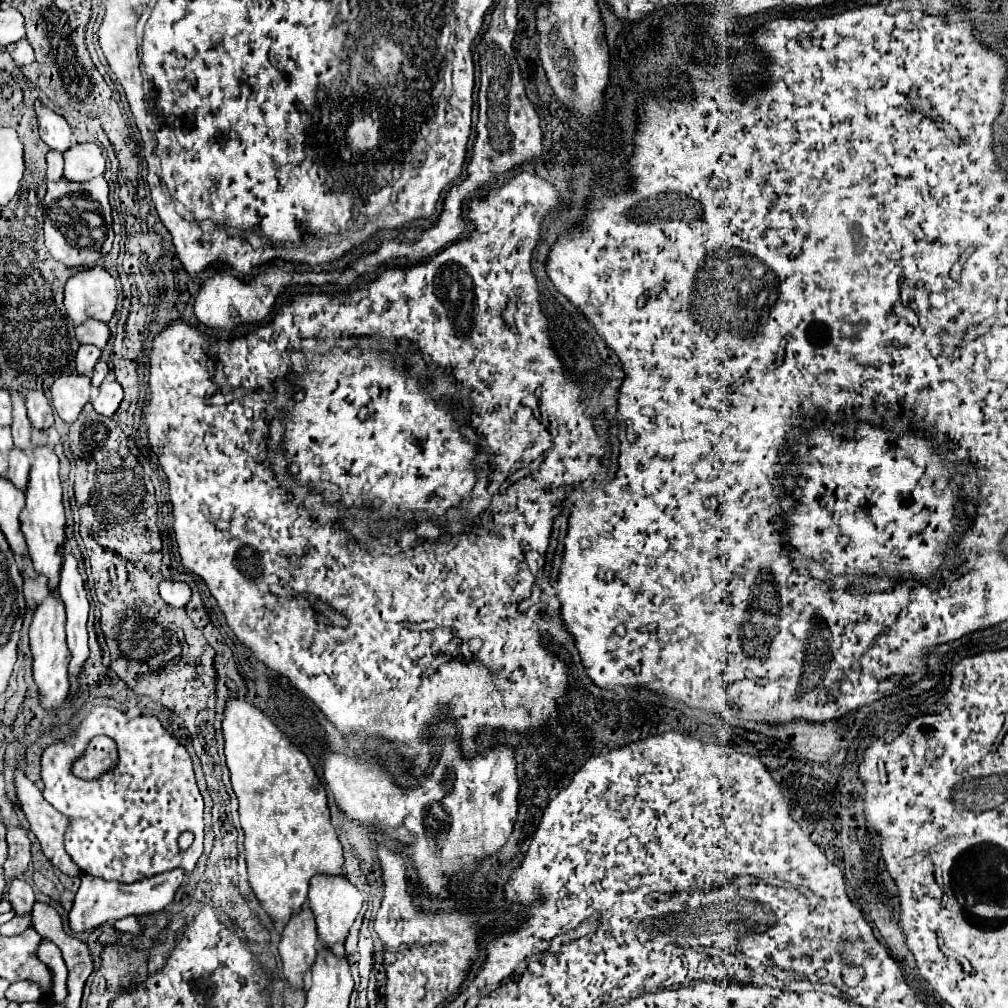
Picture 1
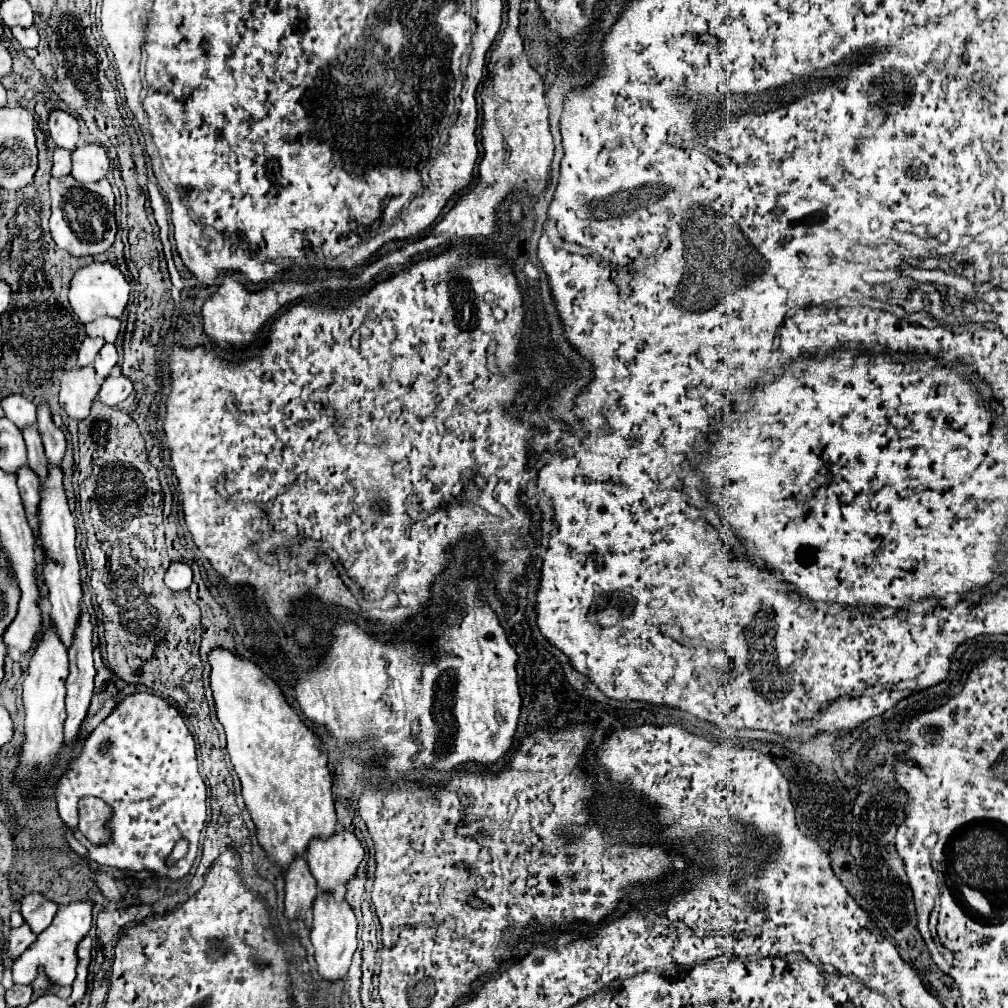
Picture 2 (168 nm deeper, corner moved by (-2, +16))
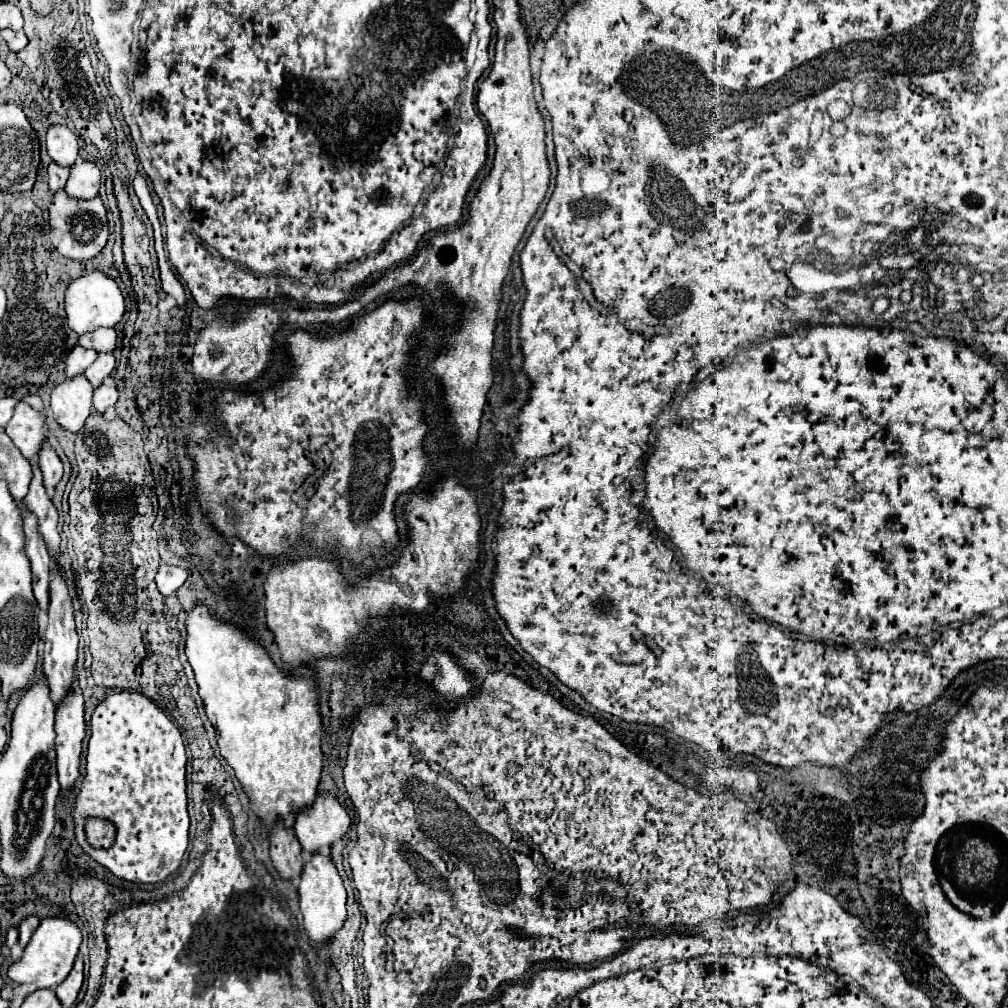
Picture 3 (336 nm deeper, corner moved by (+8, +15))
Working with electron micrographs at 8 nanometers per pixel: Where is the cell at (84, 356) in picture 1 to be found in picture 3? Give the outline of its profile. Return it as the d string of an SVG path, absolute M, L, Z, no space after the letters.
M75 345L75 349L67 355L67 365L65 365L65 375L67 377L77 377L81 375L93 361L97 353L93 349L83 349L81 345Z

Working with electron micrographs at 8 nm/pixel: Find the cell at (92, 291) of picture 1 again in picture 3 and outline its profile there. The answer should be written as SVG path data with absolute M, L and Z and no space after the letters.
M93 271L93 273L87 273L87 275L71 281L71 285L67 287L65 313L67 313L69 327L77 335L83 335L83 333L95 331L97 327L115 327L125 313L125 299L123 299L117 283L111 277L103 275L101 271Z

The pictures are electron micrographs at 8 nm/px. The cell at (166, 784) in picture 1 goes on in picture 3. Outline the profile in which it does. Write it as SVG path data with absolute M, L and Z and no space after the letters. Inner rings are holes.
M121 691L109 695L97 705L91 717L91 737L87 749L87 773L83 779L83 789L77 795L75 835L79 845L97 863L107 867L121 879L135 883L159 883L173 875L183 859L189 843L189 815L187 815L187 795L185 795L185 745L179 729L169 721L169 717L145 695L135 691ZM87 817L107 819L115 825L115 841L109 849L95 849L85 839Z

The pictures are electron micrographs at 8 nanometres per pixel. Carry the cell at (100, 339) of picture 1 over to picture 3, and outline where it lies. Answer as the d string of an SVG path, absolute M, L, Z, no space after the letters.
M95 329L95 333L87 333L79 337L79 345L85 349L95 349L97 353L111 353L115 349L115 331L113 329Z

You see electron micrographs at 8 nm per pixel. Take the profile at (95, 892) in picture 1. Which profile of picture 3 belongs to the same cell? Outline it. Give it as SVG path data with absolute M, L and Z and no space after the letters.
M43 919L33 933L29 945L23 951L19 963L9 967L9 977L17 983L31 983L37 989L55 989L73 969L73 961L79 953L81 931L69 919Z

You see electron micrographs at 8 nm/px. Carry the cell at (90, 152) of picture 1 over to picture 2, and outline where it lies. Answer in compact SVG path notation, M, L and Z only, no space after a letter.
M79 142L73 150L71 176L79 182L97 182L109 170L109 156L99 142Z

